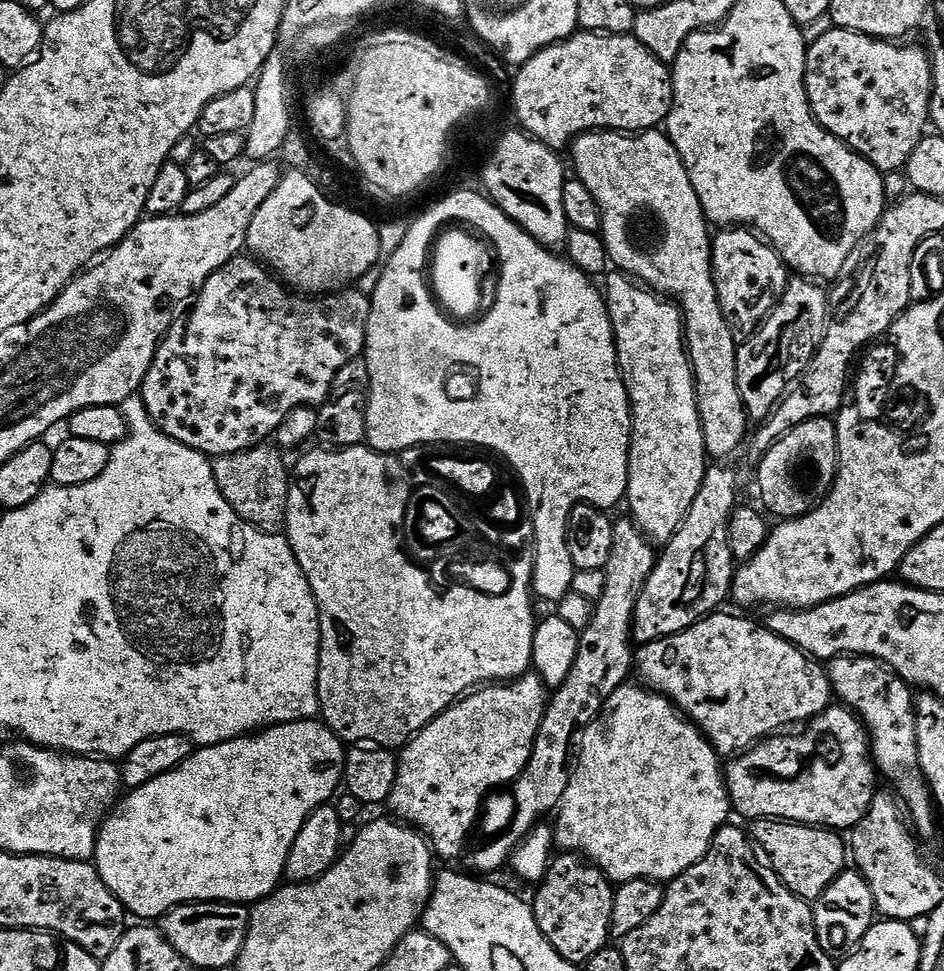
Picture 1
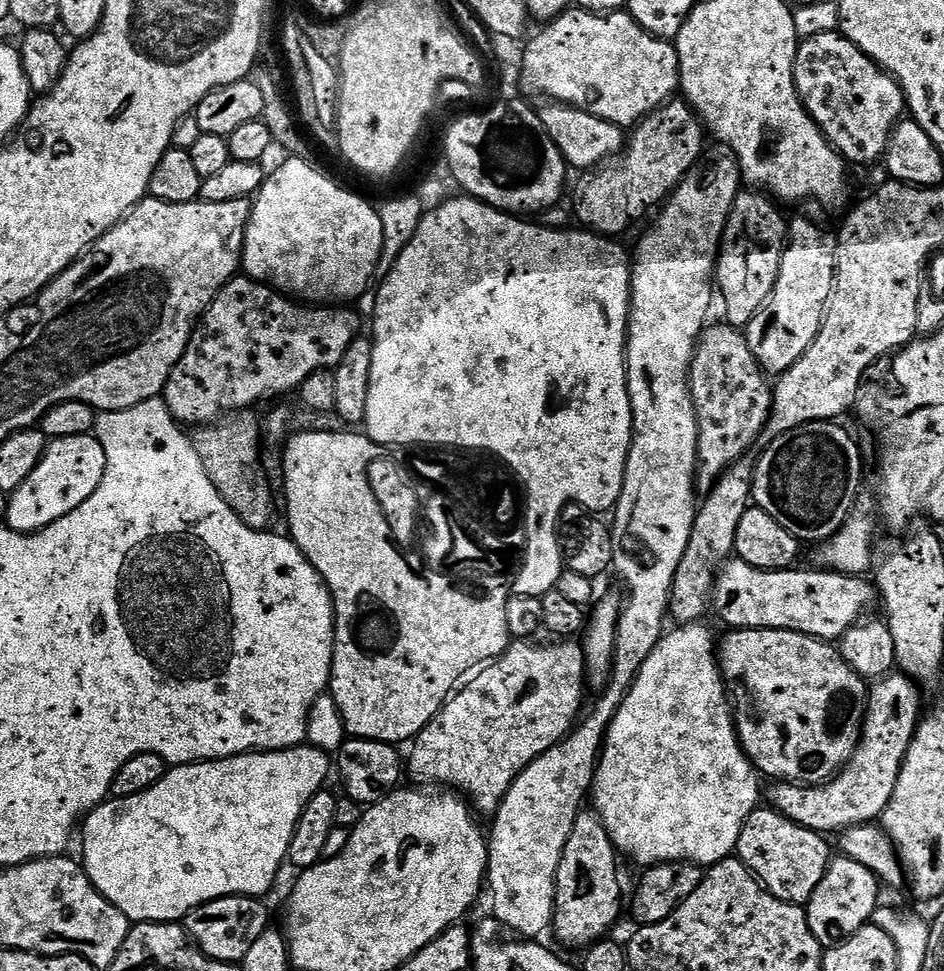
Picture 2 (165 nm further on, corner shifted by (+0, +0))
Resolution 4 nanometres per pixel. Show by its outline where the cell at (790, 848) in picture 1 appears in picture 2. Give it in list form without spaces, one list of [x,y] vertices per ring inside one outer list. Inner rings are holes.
[[[757,806],[742,826],[735,855],[770,894],[788,904],[804,906],[814,890],[818,890],[818,882],[822,882],[834,856],[824,840],[827,839],[821,833],[794,823],[775,808]]]

